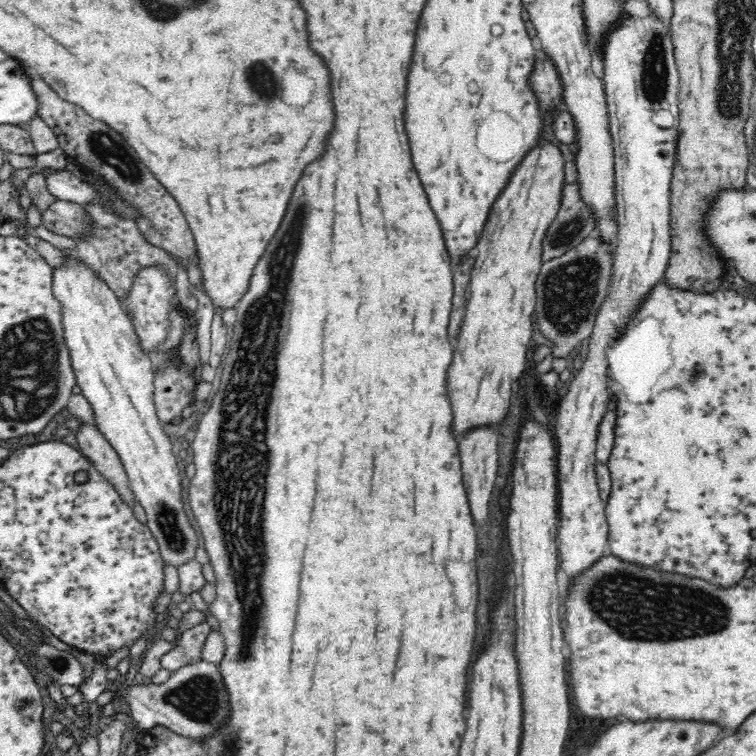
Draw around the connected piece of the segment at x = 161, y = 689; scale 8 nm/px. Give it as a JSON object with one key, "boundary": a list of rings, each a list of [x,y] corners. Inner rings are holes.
{"boundary":[[[200,659],[178,668],[164,684],[124,684],[116,688],[110,703],[119,700],[125,702],[131,710],[131,718],[137,721],[141,729],[165,727],[200,741],[215,731],[219,732],[220,726],[228,718],[228,698],[219,667]]]}

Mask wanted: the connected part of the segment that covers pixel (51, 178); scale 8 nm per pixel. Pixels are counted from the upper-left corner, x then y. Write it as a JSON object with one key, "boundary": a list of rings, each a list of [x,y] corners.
{"boundary":[[[53,169],[42,175],[44,175],[47,189],[56,199],[76,202],[84,206],[89,202],[95,202],[97,198],[97,194],[85,184],[84,180],[79,179],[67,169]]]}

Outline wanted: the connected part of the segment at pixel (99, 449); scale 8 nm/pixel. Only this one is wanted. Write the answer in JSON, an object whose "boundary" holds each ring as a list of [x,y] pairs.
{"boundary":[[[86,423],[80,427],[77,441],[83,456],[88,458],[96,470],[112,483],[124,503],[133,508],[136,500],[125,468],[121,464],[118,453],[106,441],[104,435],[94,425]]]}

